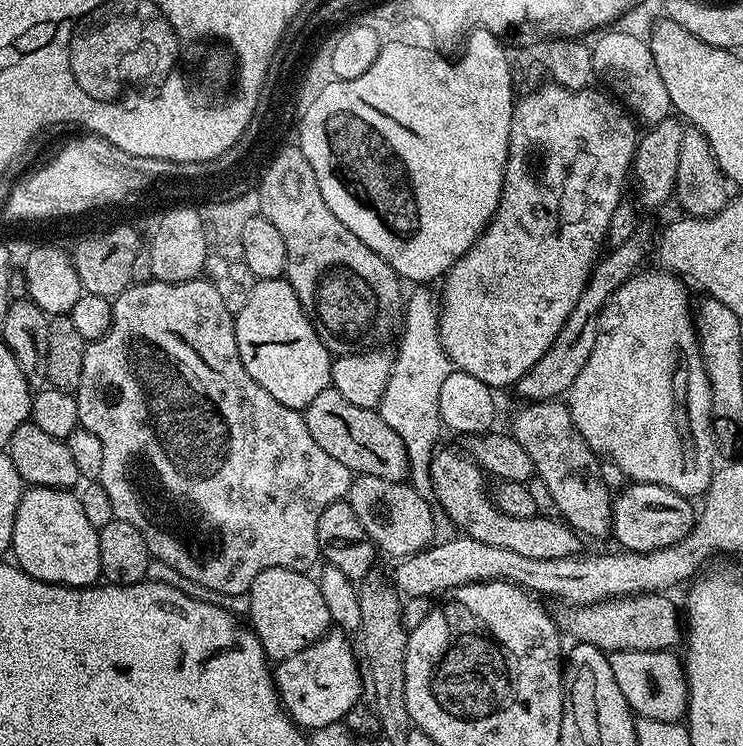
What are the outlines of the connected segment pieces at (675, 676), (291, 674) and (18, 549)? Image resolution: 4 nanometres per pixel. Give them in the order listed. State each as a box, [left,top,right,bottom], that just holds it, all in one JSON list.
[[607,651,688,723],[274,630,362,730],[10,487,102,588]]

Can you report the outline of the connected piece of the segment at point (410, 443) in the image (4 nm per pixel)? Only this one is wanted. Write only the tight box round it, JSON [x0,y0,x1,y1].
[379,283,454,497]

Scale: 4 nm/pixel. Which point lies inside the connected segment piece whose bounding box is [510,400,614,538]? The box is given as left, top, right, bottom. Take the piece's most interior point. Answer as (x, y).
(563, 459)

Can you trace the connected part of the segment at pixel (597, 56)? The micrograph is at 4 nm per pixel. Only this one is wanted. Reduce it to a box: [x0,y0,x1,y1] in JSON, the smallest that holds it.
[591,30,673,126]

